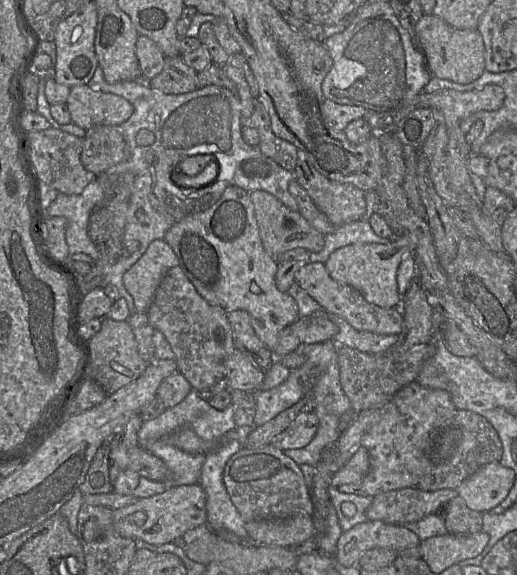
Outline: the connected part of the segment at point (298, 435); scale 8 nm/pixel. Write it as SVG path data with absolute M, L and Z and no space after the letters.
M314 412L301 414L271 444L282 451L304 448L313 440L318 427L319 419Z

